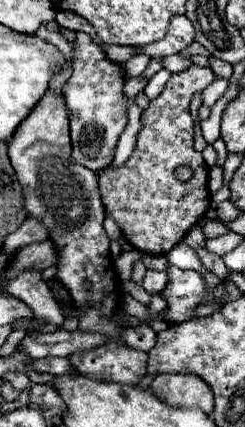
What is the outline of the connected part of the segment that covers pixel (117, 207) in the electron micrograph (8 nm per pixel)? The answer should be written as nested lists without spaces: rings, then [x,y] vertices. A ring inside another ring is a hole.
[[[198,65],[172,75],[160,97],[150,101],[150,107],[142,113],[144,127],[138,133],[138,143],[130,159],[120,169],[102,169],[96,173],[106,213],[118,223],[128,243],[142,253],[166,255],[210,207],[208,165],[202,153],[192,147],[194,119],[190,115],[190,101],[194,93],[204,91],[212,81],[214,71]],[[182,163],[194,171],[188,183],[180,183],[174,177],[174,169]]]

